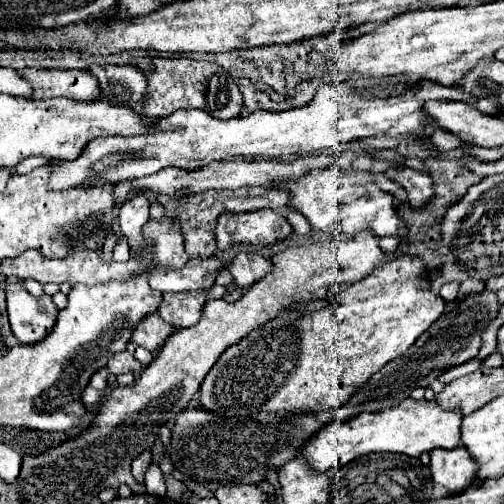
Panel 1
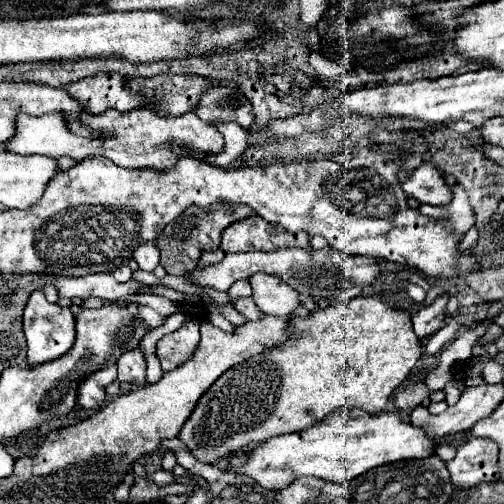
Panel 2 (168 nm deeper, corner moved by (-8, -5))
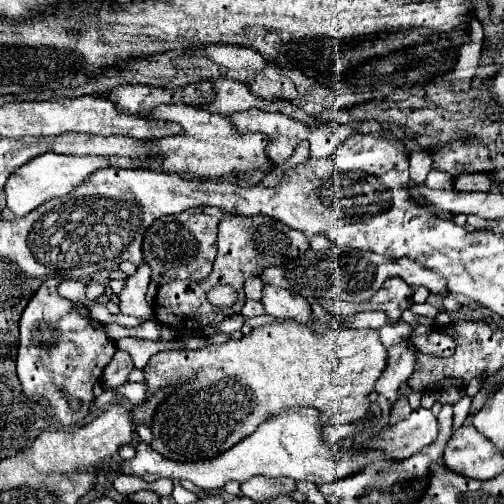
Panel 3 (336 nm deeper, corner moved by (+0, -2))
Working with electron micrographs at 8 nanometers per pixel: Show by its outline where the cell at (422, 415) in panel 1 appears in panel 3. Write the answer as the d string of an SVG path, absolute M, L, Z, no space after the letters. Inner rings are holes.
M292 407L292 409L282 409L278 415L264 421L264 425L260 425L252 435L248 435L244 441L236 443L232 449L218 455L216 459L206 459L196 463L178 463L178 461L160 457L160 453L156 453L148 443L140 441L136 447L136 457L130 461L122 461L118 471L124 475L136 475L148 483L154 483L160 477L188 479L200 489L214 491L214 489L222 489L228 481L244 483L254 475L272 477L272 479L290 477L294 481L310 481L316 485L330 483L334 479L346 477L348 473L356 471L358 467L378 457L384 457L384 451L370 449L370 451L358 451L358 453L350 451L350 457L344 457L340 463L334 461L330 447L322 443L322 425L318 421L318 411L308 407Z

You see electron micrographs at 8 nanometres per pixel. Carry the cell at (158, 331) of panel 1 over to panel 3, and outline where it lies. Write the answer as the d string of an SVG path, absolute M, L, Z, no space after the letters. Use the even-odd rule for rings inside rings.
M276 321L274 325L264 325L264 327L258 327L258 329L252 329L252 333L244 335L242 339L234 341L230 339L228 343L222 343L222 345L210 345L210 347L202 347L202 349L196 349L196 351L162 351L162 353L156 353L150 357L148 365L144 367L144 383L146 383L146 395L150 397L152 393L158 393L158 389L164 389L164 387L170 387L172 391L164 397L164 401L160 403L160 409L156 409L156 417L152 417L152 449L158 451L160 455L172 459L172 461L202 461L202 459L212 459L212 457L218 457L220 453L228 451L230 447L234 447L238 441L242 441L244 437L248 437L250 433L256 431L256 427L260 423L264 423L268 417L280 413L282 407L314 407L318 409L320 413L320 423L322 425L334 425L334 427L340 427L340 425L348 425L348 423L358 423L360 419L366 417L368 413L368 407L370 407L370 401L368 401L368 395L370 391L374 389L374 383L378 381L378 377L382 375L386 367L386 349L384 345L380 343L380 337L378 337L378 331L374 329L326 329L326 323L296 323L296 321Z

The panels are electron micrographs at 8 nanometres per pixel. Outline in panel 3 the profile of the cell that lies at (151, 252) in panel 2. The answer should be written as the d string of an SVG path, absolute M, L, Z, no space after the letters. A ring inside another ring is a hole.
M142 263L138 267L136 275L126 279L122 293L118 295L120 297L120 311L124 315L132 315L132 317L138 317L142 321L148 321L154 317L152 307L144 301L148 283L150 283L150 267L146 263Z

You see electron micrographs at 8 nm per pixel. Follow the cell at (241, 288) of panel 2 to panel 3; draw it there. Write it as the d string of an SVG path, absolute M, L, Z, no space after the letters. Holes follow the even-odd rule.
M250 277L250 279L246 279L246 283L244 283L244 291L246 291L246 297L248 297L248 299L260 301L262 291L264 291L264 283L260 281L260 277Z

